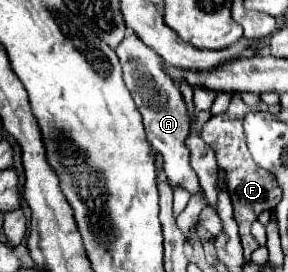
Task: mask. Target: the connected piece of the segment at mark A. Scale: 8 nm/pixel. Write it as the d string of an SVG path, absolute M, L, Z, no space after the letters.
M135 34L125 36L125 40L117 48L117 56L123 66L123 80L127 84L127 90L131 92L139 112L143 114L147 140L151 142L153 150L157 154L161 154L161 168L163 168L163 174L165 174L169 186L185 188L191 194L203 192L199 186L197 174L193 172L193 168L189 164L191 154L185 144L185 140L189 136L189 110L187 110L187 104L185 104L179 88L175 86L175 82L171 82L171 78L167 78L167 74L163 74L163 66L165 66L163 58L159 58L159 54L155 54L147 44L139 42L139 38L135 38Z

